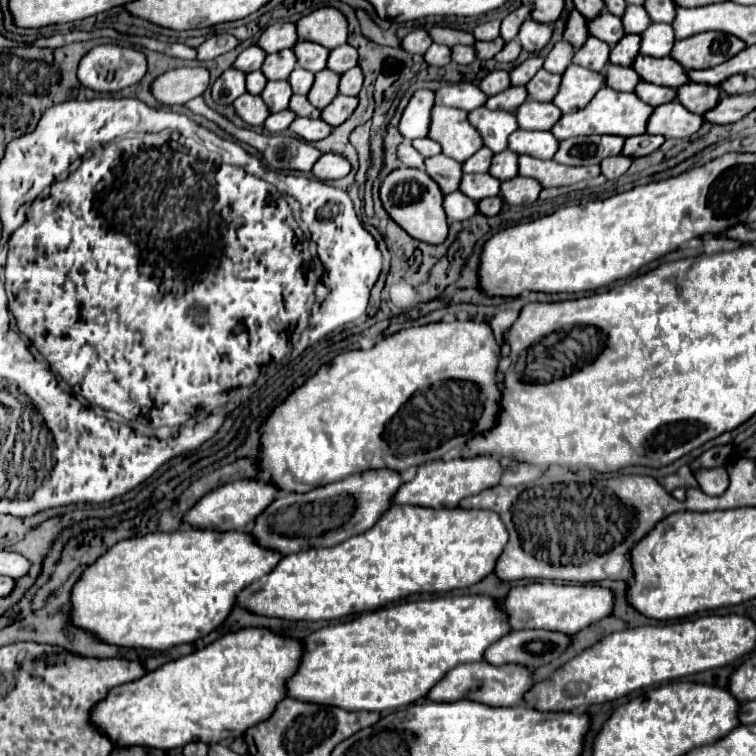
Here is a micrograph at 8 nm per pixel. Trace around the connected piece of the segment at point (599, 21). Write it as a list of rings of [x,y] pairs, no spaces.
[[[602,11],[600,17],[588,21],[588,27],[590,27],[590,35],[606,41],[610,47],[614,47],[614,43],[618,43],[618,39],[622,39],[624,35],[622,19],[610,15],[610,11]]]

